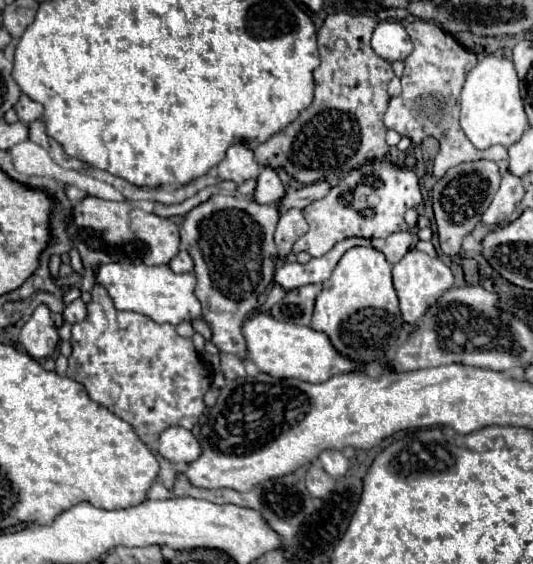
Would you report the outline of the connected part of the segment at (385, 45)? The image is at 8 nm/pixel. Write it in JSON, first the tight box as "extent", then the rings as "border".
{"extent":[371,19,413,63],"border":[[[395,19],[377,23],[373,39],[371,39],[371,47],[379,57],[383,57],[389,63],[405,61],[407,55],[411,55],[413,51],[413,43],[405,27]]]}

